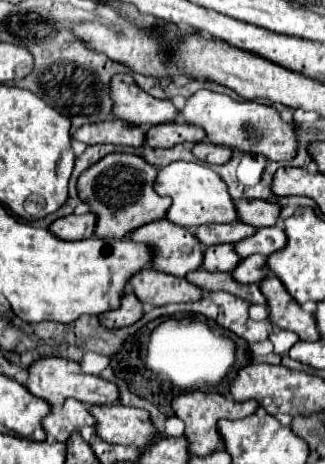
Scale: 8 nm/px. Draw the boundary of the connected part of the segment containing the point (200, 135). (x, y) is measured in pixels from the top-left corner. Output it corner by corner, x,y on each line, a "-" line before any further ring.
173,121
149,127
145,135
147,147
173,147
179,143
199,143
205,139
205,131
201,127

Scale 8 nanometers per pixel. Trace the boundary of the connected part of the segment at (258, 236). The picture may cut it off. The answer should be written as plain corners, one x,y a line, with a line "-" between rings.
277,225
265,229
261,227
253,235
249,235
249,239
241,239
241,243
233,243
233,249
237,251
237,255
241,255
241,259
253,253
271,255
281,247
285,247
285,231

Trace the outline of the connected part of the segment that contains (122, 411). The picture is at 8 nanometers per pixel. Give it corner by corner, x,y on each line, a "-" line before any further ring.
105,405
105,407
89,407
89,413
95,419
93,431
107,443
119,445
137,445
147,447
155,441
157,433
149,421
149,413
135,407
125,405

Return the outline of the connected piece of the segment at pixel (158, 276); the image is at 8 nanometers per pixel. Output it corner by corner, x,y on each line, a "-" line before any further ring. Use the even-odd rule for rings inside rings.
145,267
143,271
137,271
133,279
129,279
129,289
141,299
143,305
167,305
167,303
189,303
199,301
203,297
203,291
187,279
173,277
155,269

